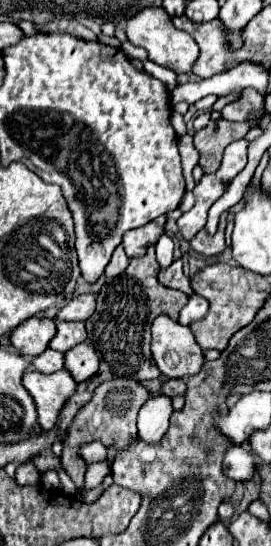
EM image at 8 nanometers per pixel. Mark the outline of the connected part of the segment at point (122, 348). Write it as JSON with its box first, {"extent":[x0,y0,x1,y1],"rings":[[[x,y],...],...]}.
{"extent":[54,246,188,442],"rings":[[[150,246],[144,256],[132,258],[128,268],[120,276],[112,278],[112,282],[102,286],[98,294],[98,306],[86,324],[92,346],[96,348],[100,356],[100,370],[90,380],[78,384],[76,392],[60,410],[58,422],[54,426],[56,432],[60,432],[60,442],[66,438],[66,428],[74,420],[76,412],[86,402],[90,402],[94,390],[102,382],[114,380],[114,378],[132,378],[132,380],[144,382],[144,380],[152,380],[160,376],[160,370],[154,364],[152,354],[150,354],[150,324],[160,314],[166,314],[172,320],[176,320],[180,308],[188,302],[188,296],[180,290],[162,286],[156,276],[158,276],[158,262],[154,254],[154,246]]]}

